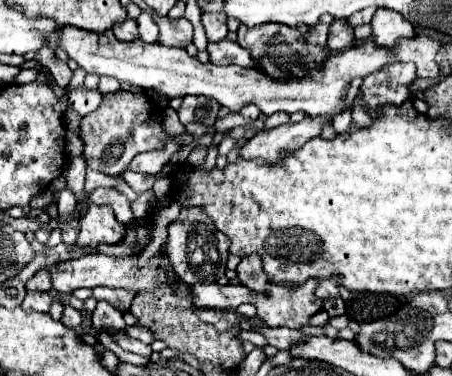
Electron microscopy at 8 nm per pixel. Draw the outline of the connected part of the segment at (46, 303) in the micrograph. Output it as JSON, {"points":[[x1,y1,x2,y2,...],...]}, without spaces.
{"points":[[28,293,24,303,22,303,22,309,24,311,38,311,38,313,48,313,50,305,52,305,52,295,50,293]]}

